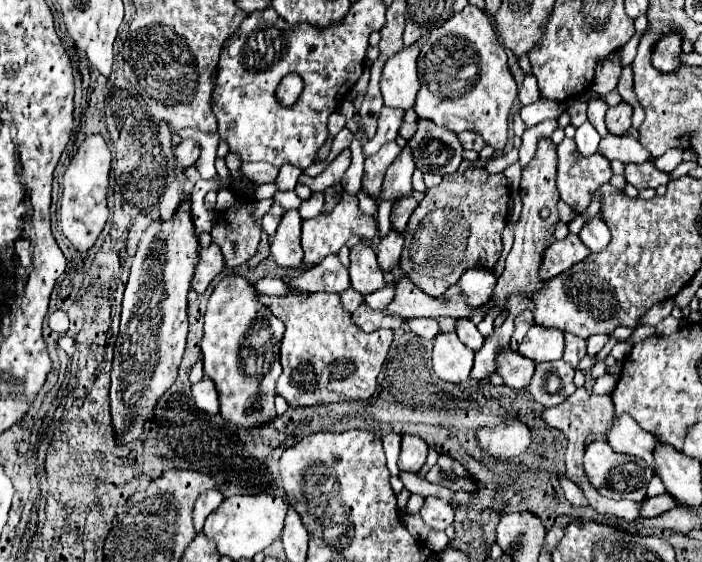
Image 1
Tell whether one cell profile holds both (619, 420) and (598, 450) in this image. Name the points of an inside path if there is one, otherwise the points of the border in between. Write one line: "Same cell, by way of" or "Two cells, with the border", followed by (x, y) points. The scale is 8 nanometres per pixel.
Two cells, with the border (604, 438), (614, 451), (644, 459), (655, 470)

